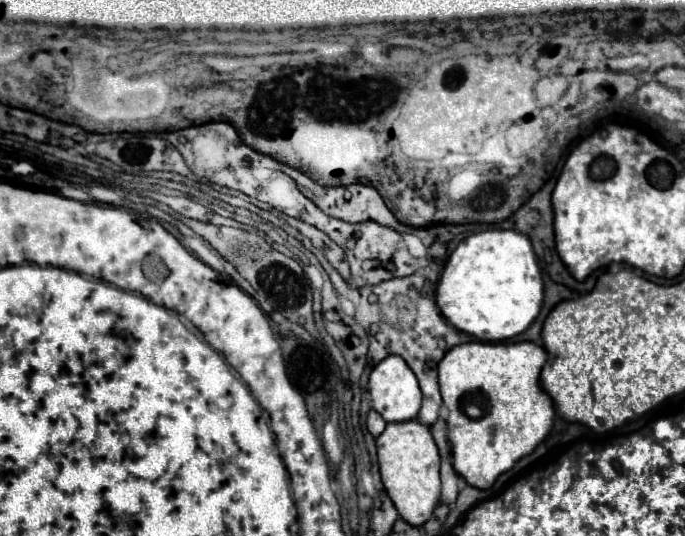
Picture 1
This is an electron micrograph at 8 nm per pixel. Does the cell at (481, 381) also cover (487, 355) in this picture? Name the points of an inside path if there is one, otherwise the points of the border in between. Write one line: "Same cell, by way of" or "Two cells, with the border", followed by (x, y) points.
Same cell, by way of (482, 373)

